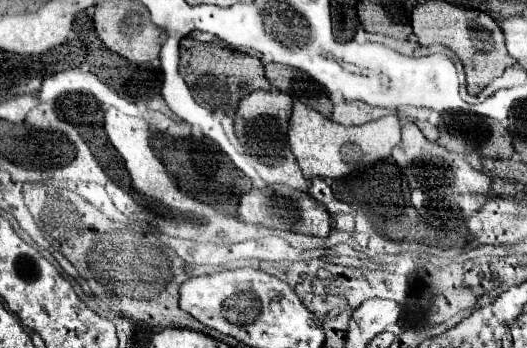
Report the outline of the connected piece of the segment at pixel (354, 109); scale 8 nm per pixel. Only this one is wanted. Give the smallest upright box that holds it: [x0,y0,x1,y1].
[331,101,385,125]

